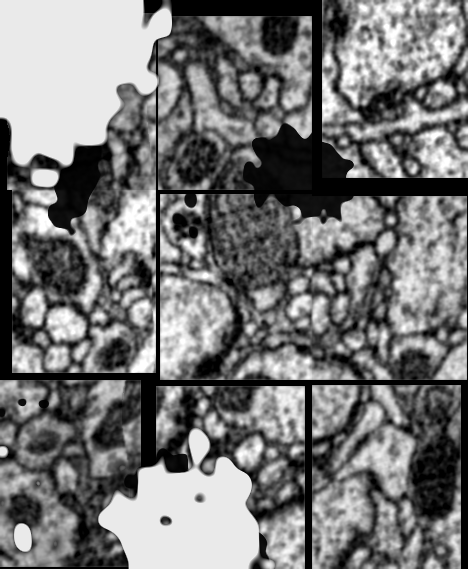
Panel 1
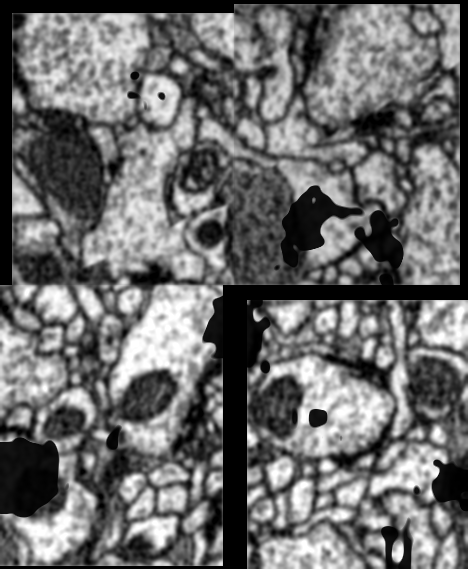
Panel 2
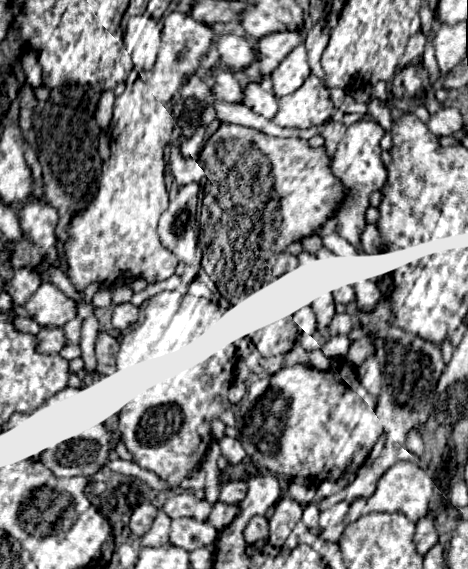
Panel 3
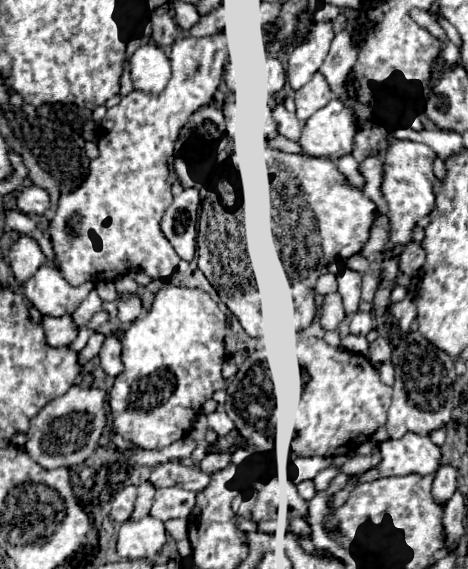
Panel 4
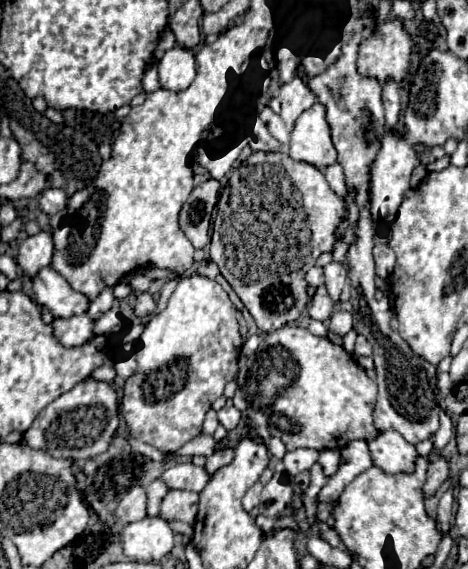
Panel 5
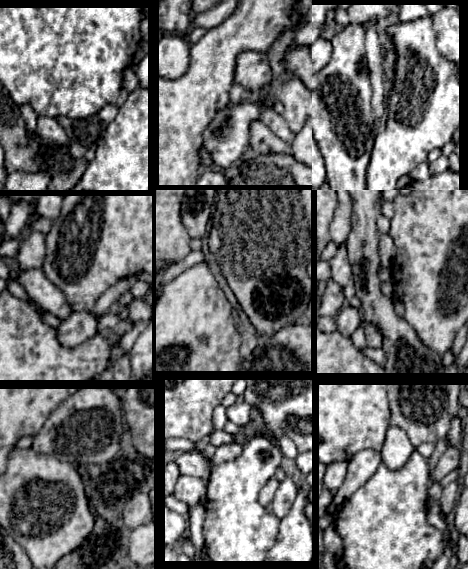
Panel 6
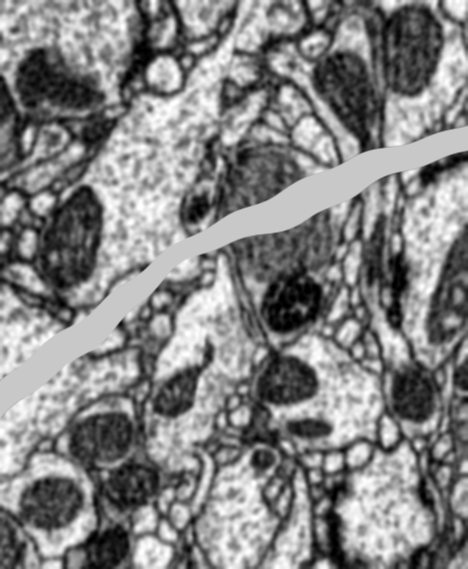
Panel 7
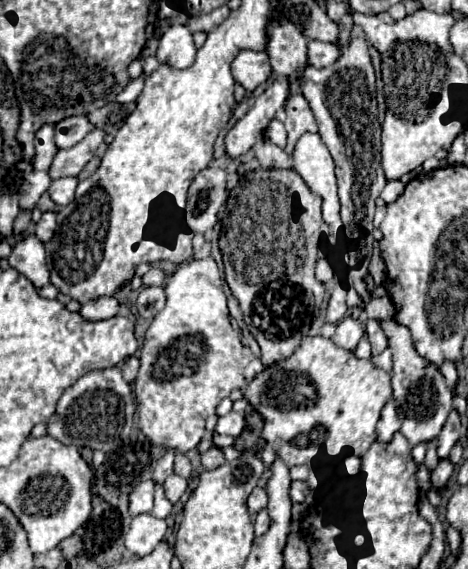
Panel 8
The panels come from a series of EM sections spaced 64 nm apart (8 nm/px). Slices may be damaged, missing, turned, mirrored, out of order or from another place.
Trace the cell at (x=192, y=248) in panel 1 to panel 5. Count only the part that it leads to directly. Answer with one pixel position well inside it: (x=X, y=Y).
(x=196, y=215)

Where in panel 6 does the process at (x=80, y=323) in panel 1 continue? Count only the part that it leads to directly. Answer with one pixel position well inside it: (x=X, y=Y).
(x=46, y=294)

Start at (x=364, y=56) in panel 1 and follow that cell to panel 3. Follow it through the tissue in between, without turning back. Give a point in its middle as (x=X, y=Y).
(x=369, y=21)

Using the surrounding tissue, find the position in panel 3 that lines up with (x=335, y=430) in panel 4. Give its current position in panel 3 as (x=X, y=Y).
(x=331, y=454)

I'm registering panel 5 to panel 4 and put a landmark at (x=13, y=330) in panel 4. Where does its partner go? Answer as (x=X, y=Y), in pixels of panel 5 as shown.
(x=19, y=336)

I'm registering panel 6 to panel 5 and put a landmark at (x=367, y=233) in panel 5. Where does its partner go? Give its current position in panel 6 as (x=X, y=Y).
(x=368, y=228)

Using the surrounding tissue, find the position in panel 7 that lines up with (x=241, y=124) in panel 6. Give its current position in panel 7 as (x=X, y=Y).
(x=236, y=116)

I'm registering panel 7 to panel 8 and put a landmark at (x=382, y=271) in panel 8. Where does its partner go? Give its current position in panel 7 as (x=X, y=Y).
(x=393, y=276)

